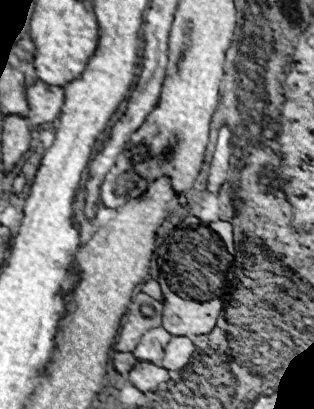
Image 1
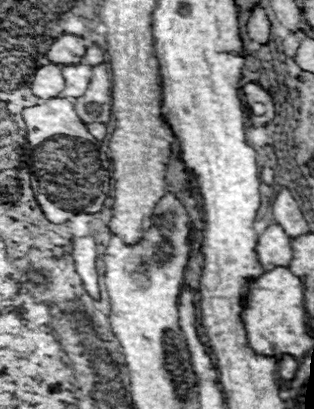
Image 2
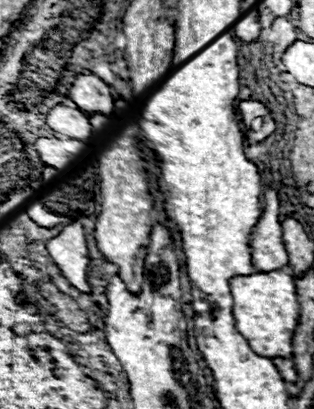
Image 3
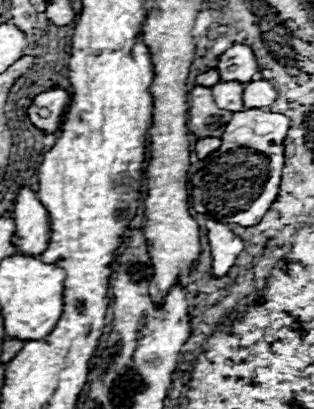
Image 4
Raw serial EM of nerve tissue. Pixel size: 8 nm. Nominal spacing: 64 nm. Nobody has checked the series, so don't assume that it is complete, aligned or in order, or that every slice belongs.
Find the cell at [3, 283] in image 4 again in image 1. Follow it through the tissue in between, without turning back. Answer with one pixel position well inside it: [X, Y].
[64, 28]

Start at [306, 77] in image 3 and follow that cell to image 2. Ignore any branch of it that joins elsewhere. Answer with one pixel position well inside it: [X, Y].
[310, 57]

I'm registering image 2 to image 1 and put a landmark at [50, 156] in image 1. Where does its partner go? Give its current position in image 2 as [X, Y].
[249, 204]

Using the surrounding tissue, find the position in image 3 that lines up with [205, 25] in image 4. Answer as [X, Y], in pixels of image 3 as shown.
[119, 55]

